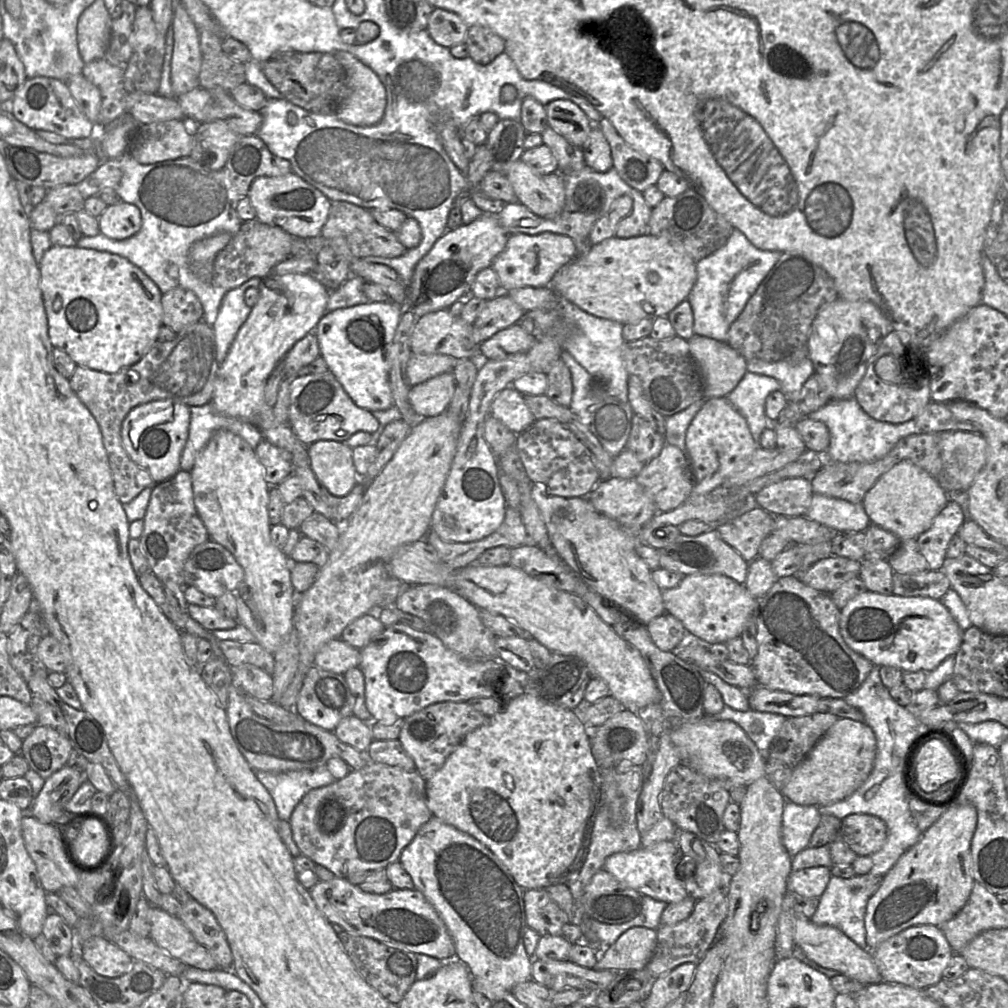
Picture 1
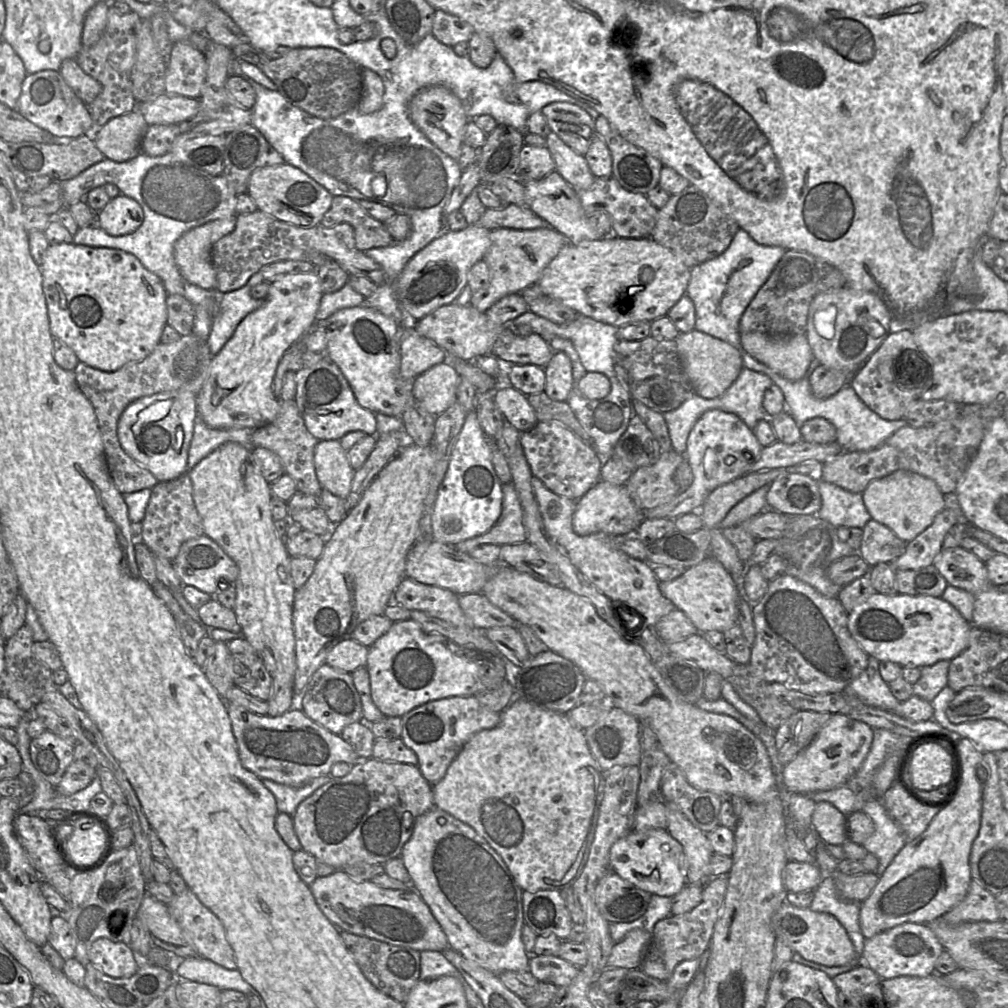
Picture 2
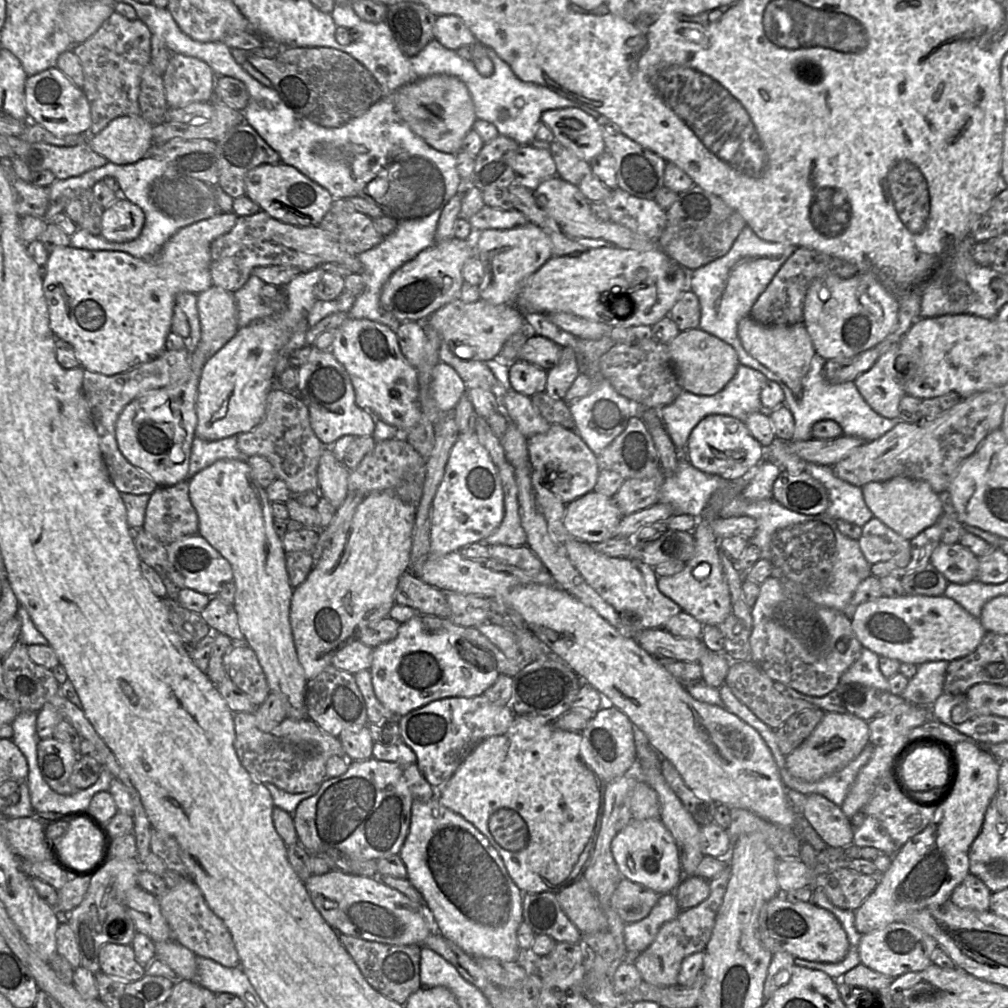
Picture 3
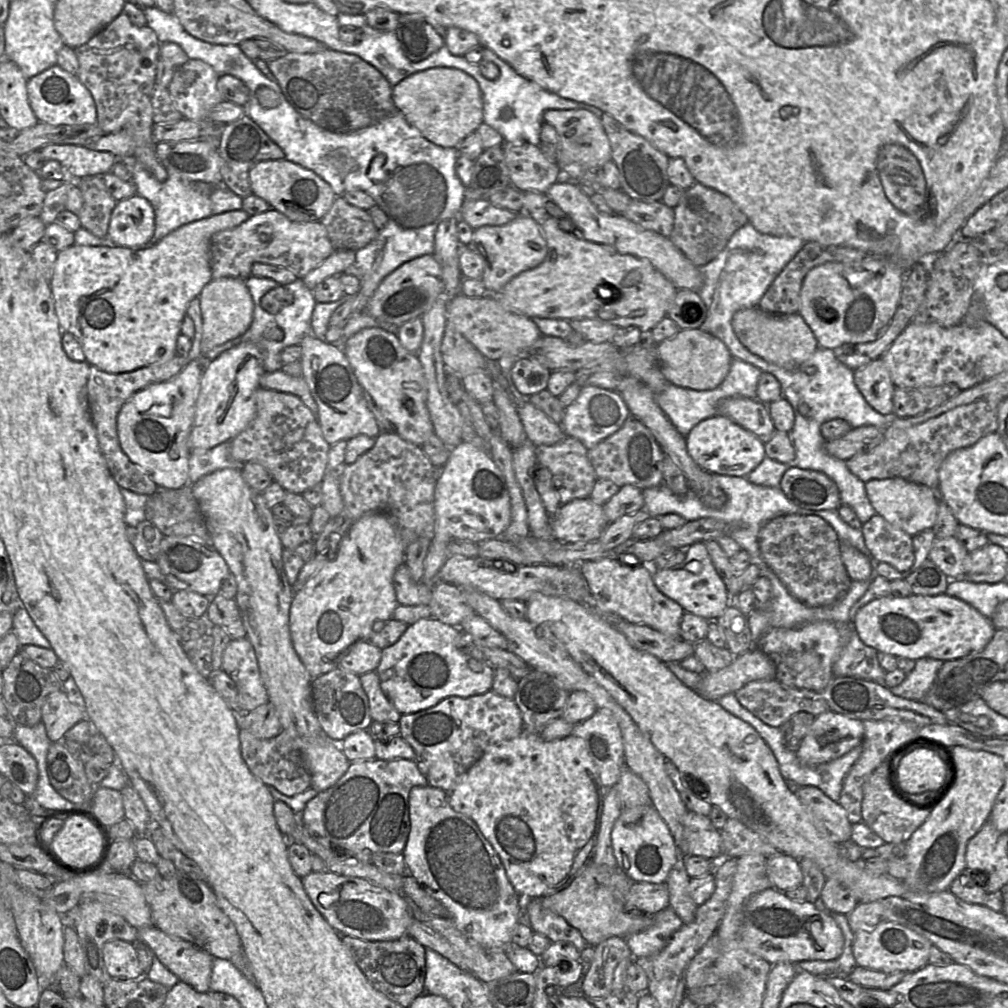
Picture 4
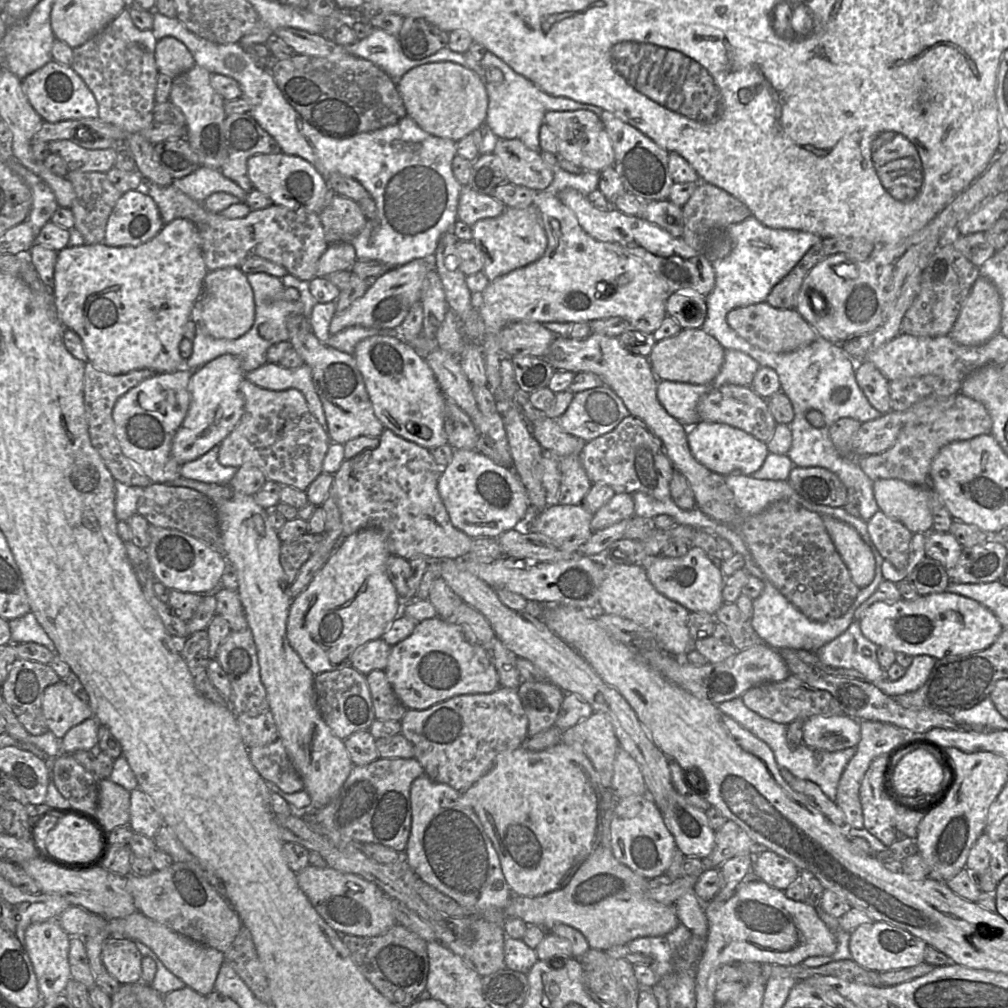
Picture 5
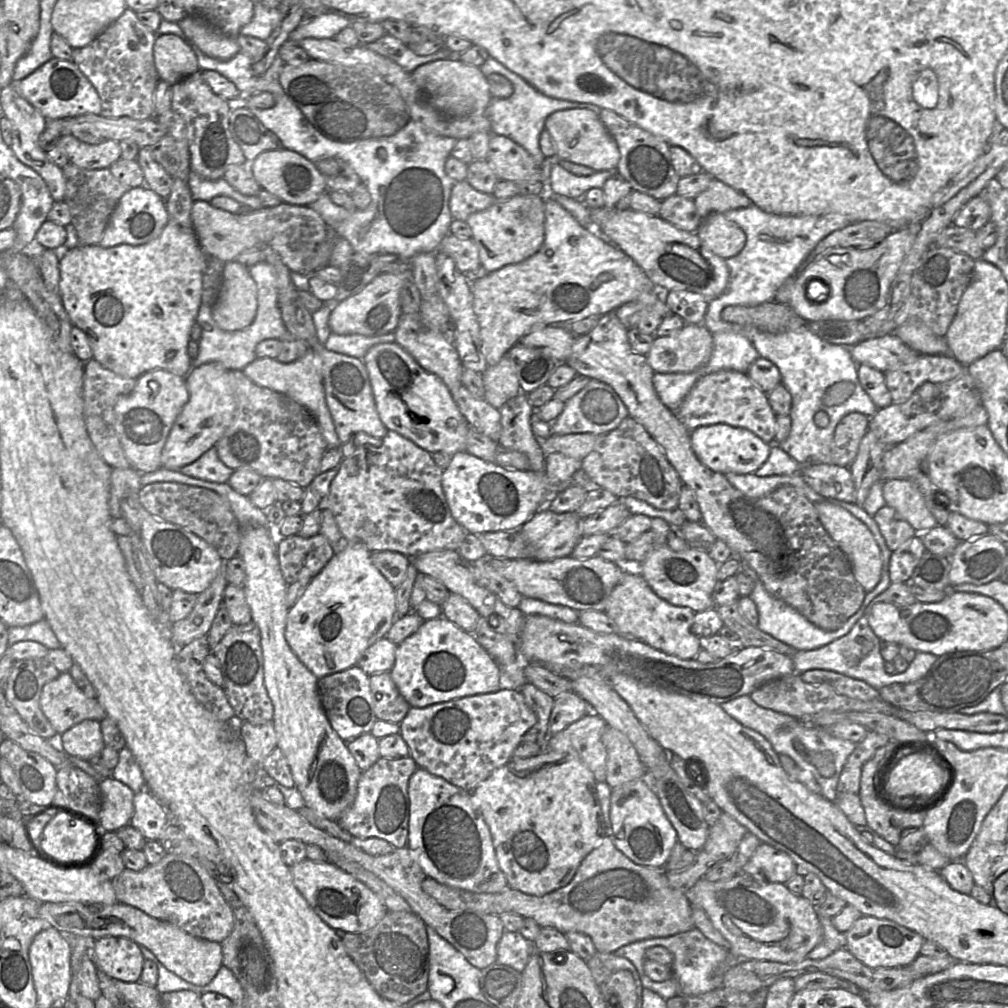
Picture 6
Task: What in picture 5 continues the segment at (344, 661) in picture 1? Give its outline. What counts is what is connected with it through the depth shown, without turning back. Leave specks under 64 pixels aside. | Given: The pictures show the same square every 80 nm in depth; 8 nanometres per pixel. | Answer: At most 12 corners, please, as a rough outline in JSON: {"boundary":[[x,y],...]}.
{"boundary":[[371,640],[350,657],[363,675],[385,670],[392,646]]}

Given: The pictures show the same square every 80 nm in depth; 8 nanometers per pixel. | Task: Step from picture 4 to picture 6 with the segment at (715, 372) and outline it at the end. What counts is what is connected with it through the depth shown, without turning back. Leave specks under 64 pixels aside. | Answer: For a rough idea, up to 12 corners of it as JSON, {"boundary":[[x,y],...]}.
{"boundary":[[684,325],[654,336],[646,359],[654,373],[705,365],[712,334]]}

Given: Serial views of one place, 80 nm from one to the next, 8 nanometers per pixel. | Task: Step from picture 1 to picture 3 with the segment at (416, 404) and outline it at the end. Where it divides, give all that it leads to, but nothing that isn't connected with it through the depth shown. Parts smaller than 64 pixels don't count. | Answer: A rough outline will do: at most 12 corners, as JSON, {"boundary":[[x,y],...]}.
{"boundary":[[451,366],[434,367],[430,391],[442,413],[453,411],[466,389]]}

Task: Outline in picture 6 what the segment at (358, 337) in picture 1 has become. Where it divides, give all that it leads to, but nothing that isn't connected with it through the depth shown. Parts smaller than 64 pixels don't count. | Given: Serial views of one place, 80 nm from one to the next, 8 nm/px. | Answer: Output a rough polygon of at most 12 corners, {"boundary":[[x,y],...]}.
{"boundary":[[397,343],[363,358],[380,420],[430,454],[464,452],[444,382]]}

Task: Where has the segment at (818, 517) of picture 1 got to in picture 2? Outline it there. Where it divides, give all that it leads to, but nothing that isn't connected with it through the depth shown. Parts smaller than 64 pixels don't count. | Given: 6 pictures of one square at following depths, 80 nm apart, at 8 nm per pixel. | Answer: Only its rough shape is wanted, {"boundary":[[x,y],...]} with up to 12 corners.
{"boundary":[[817,481],[815,513],[835,527],[863,528],[872,518],[861,493]]}

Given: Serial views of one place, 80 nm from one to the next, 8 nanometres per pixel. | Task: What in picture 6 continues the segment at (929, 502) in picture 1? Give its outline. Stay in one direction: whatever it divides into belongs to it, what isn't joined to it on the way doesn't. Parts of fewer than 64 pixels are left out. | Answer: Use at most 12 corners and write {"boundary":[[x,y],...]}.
{"boundary":[[909,479],[882,487],[917,534],[937,526],[922,493]]}

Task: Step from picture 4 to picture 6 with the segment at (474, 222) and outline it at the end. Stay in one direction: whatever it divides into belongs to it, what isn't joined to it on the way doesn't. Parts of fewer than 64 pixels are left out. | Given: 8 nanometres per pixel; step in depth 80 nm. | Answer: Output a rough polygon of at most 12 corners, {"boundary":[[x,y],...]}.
{"boundary":[[465,179],[455,182],[449,209],[466,221],[487,209],[492,194],[476,190]]}

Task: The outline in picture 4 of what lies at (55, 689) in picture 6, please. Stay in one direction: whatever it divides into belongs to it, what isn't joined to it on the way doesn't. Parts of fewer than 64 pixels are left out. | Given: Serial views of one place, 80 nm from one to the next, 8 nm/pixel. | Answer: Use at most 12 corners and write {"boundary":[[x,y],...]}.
{"boundary":[[63,690],[49,694],[41,722],[52,743],[83,719]]}

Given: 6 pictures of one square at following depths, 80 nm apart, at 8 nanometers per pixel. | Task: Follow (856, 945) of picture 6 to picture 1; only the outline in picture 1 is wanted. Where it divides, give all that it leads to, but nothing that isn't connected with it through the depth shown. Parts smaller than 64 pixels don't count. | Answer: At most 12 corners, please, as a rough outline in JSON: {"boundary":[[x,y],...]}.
{"boundary":[[911,926],[870,950],[882,980],[925,990],[953,950]]}

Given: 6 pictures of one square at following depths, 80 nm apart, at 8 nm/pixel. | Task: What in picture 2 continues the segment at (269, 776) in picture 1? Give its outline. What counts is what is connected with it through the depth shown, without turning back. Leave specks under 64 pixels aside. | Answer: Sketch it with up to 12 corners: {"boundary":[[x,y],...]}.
{"boundary":[[330,774],[301,787],[261,779],[278,813],[292,817],[298,805],[332,779]]}

